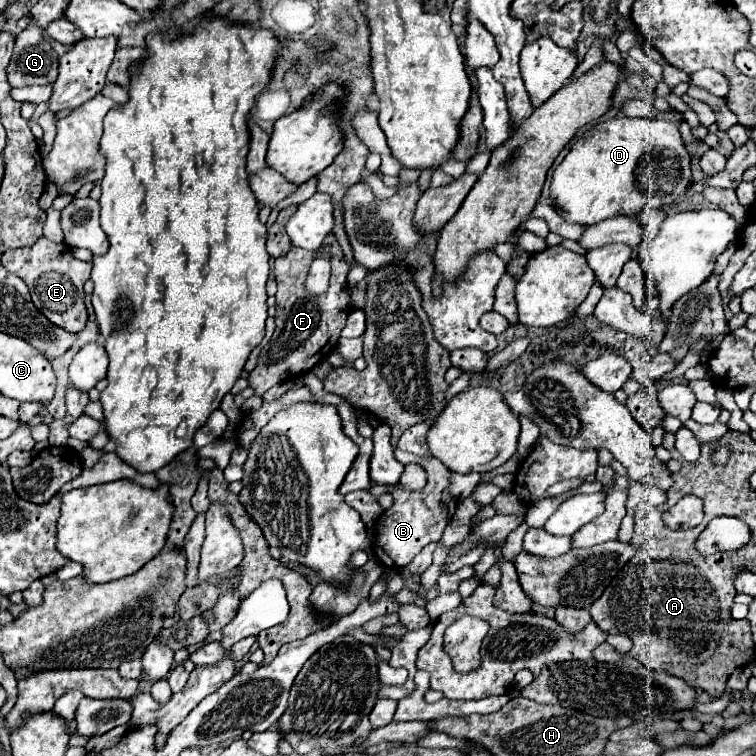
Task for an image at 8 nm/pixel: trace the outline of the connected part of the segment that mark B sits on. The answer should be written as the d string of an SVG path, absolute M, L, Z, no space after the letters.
M396 449L396 459L404 465L418 463L426 471L426 485L420 491L408 491L400 483L392 485L388 493L392 495L392 507L378 519L376 523L376 539L374 539L374 555L376 559L392 569L406 567L428 543L441 538L448 519L458 507L458 499L450 493L450 471L436 461L436 457L418 457L406 451Z

